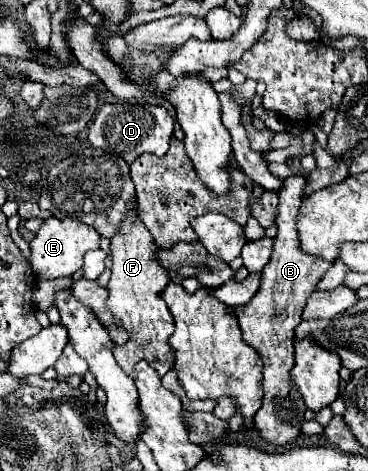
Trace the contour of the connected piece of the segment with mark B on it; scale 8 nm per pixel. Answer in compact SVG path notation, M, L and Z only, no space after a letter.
M288 177L280 189L280 205L278 205L278 235L274 239L274 251L270 263L262 271L262 283L258 293L250 303L236 307L236 317L242 329L242 337L248 345L252 345L262 359L262 407L254 415L254 427L266 443L284 447L294 443L302 431L306 405L300 399L300 393L292 385L292 367L294 367L294 329L300 323L300 315L308 295L312 295L318 281L332 267L332 263L324 259L316 259L314 255L306 255L300 251L300 241L296 235L296 215L302 205L306 179L304 177Z

